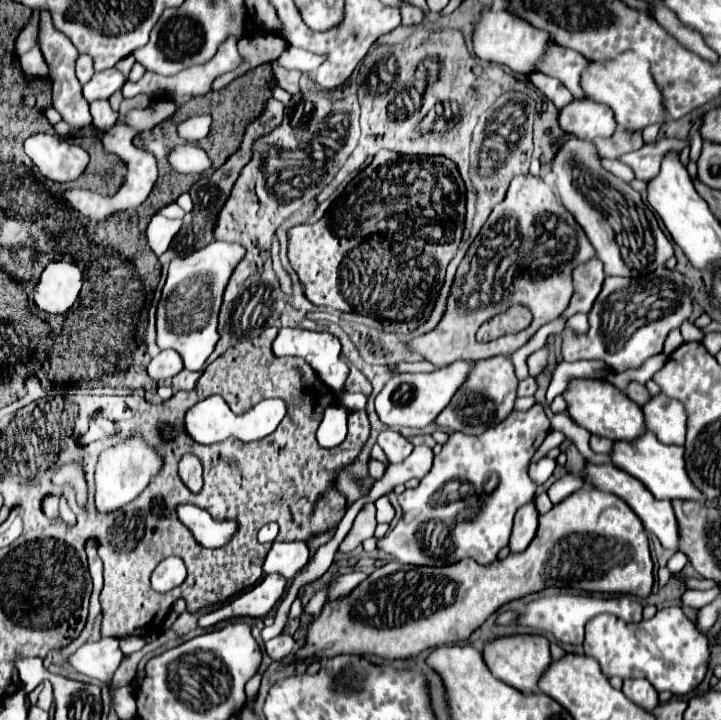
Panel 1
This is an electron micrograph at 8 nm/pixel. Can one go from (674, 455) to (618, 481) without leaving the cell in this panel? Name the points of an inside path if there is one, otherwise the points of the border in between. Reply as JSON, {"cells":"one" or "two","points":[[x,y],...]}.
{"cells":"two","points":[[613,465],[633,476],[633,479],[640,480],[654,495],[654,498],[672,501]]}

